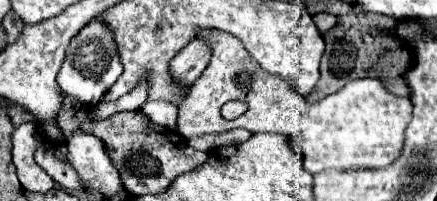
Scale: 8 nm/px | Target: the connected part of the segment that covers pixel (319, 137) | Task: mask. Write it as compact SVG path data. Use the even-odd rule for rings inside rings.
M205 28L197 34L197 38L205 40L211 48L211 60L207 70L199 76L199 80L191 86L191 92L183 98L183 104L179 104L179 118L177 118L177 132L185 138L193 138L199 134L217 134L223 130L233 128L245 128L251 134L255 132L279 132L291 140L291 144L299 150L303 164L307 172L313 176L337 168L337 170L349 170L349 168L385 168L393 164L401 152L403 152L403 136L407 130L407 120L411 120L411 100L395 96L389 92L381 78L359 78L349 82L345 88L341 88L335 94L325 96L323 100L309 104L305 102L291 86L281 80L279 76L271 76L245 52L239 38L221 32L217 28ZM229 100L241 100L249 106L249 110L237 118L227 122L221 116L221 106Z

